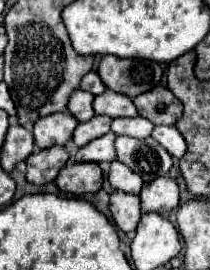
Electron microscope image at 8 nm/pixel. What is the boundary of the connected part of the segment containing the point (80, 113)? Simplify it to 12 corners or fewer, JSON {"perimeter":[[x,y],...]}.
{"perimeter":[[74,90],[68,112],[86,122],[94,116],[92,94]]}

